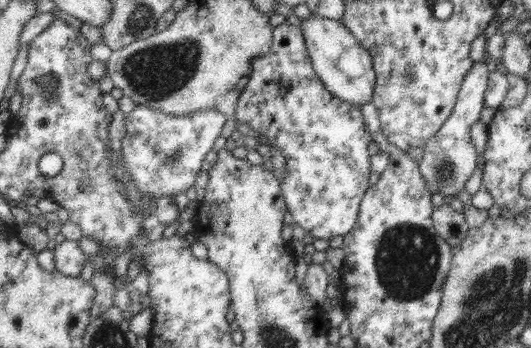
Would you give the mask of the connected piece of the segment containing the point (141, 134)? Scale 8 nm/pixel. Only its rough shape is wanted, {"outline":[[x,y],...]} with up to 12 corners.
{"outline":[[146,106],[125,117],[137,191],[185,193],[228,118]]}

